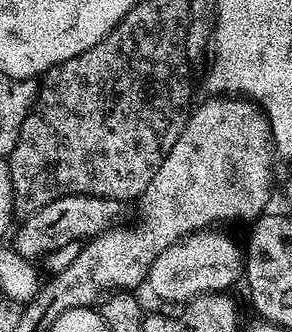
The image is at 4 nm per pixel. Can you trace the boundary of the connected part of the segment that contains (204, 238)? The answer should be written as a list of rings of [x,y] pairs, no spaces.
[[[202,230],[169,245],[155,262],[151,262],[151,270],[147,281],[150,288],[161,300],[170,300],[173,304],[184,305],[197,296],[209,293],[224,293],[232,289],[236,280],[243,276],[243,248],[221,230]]]

